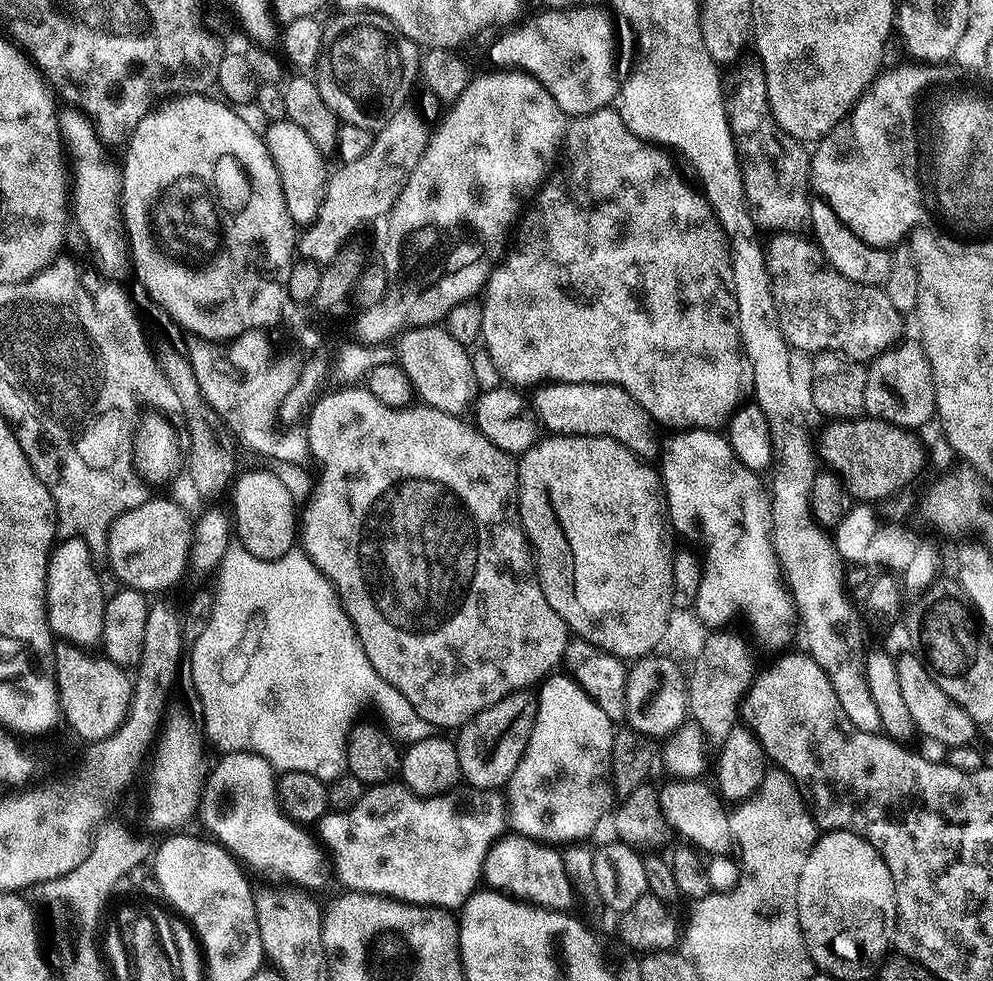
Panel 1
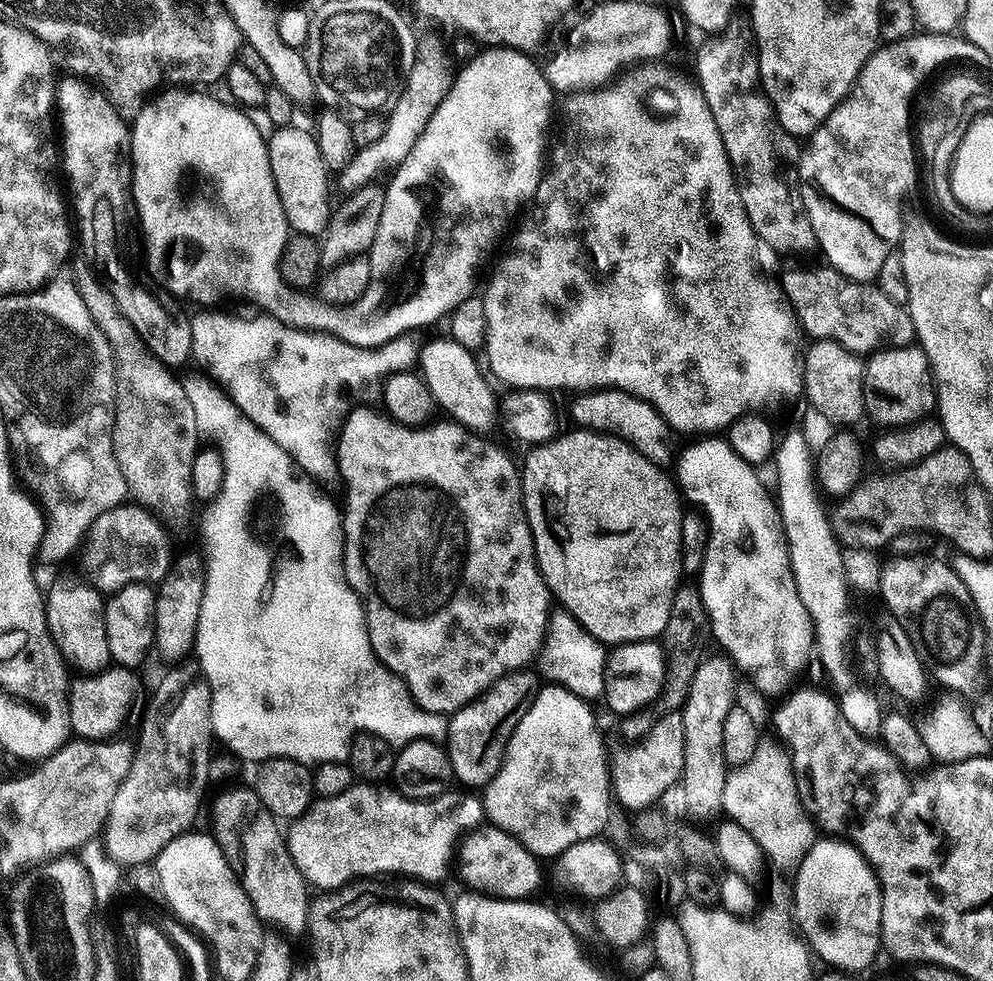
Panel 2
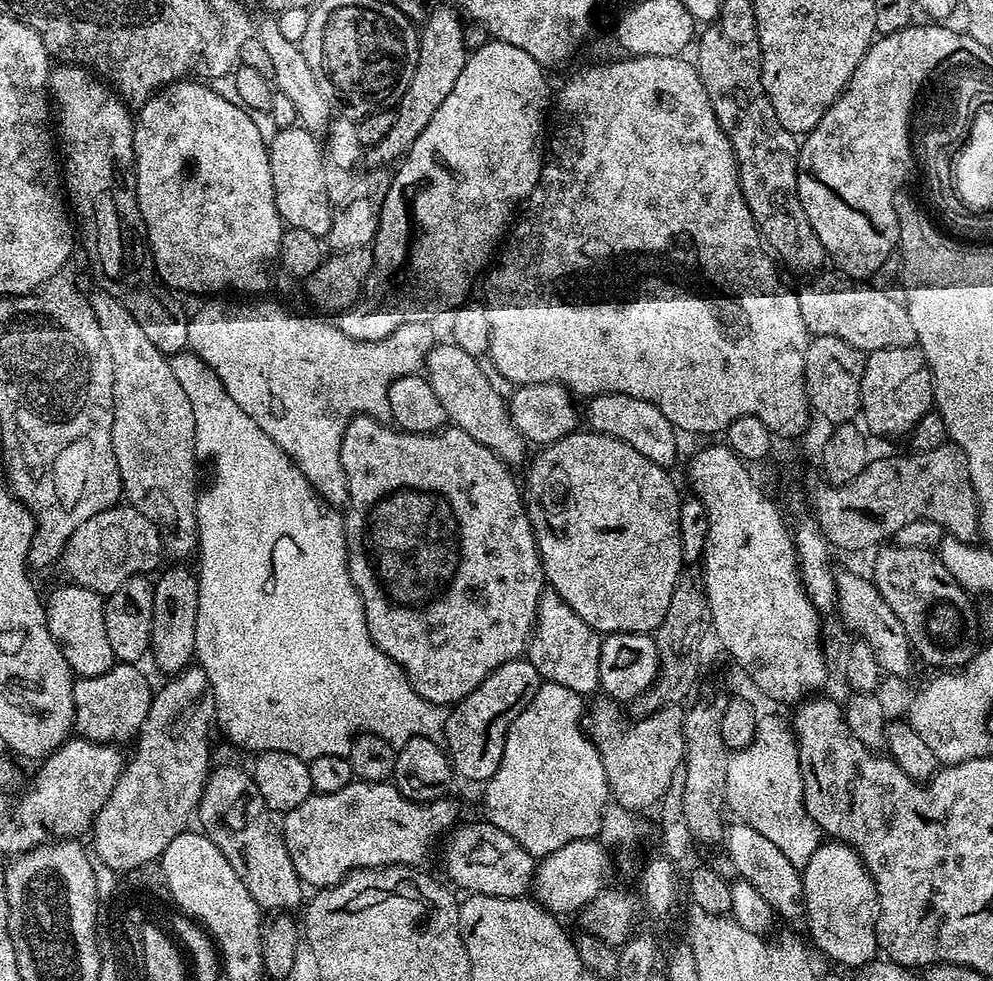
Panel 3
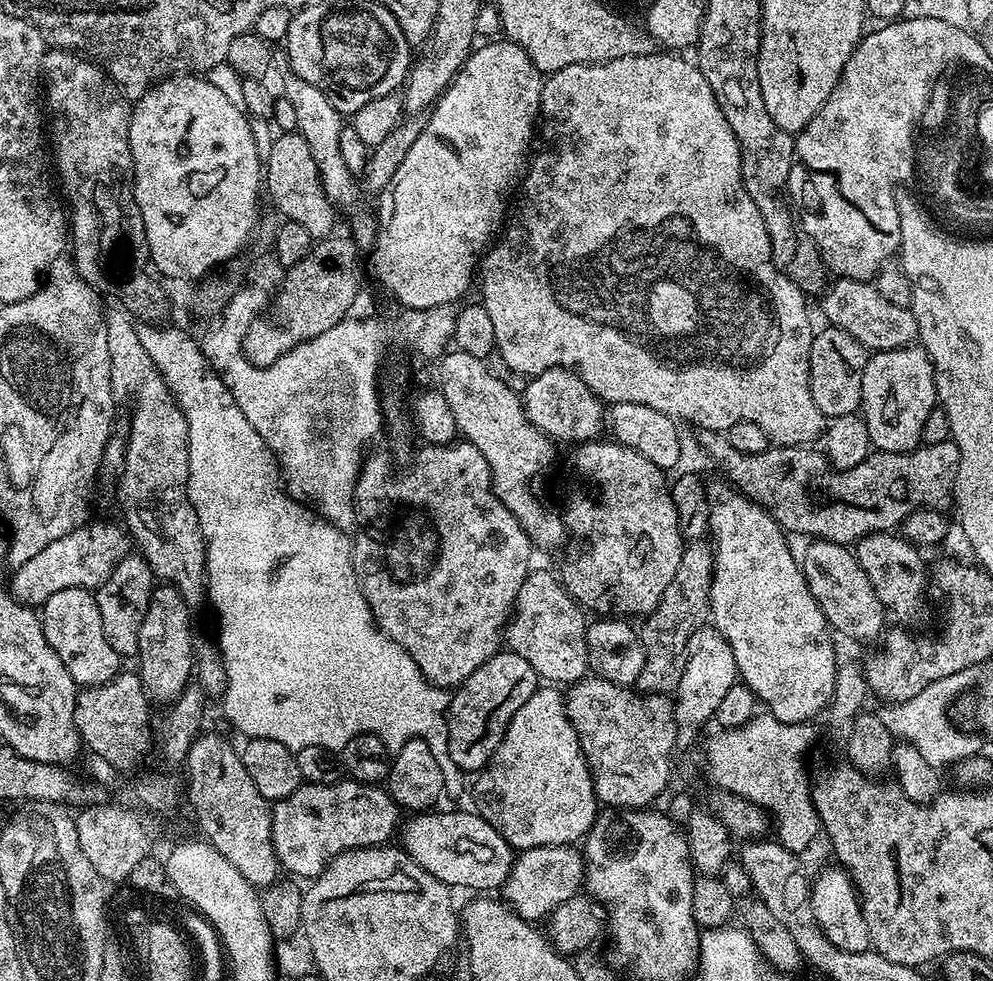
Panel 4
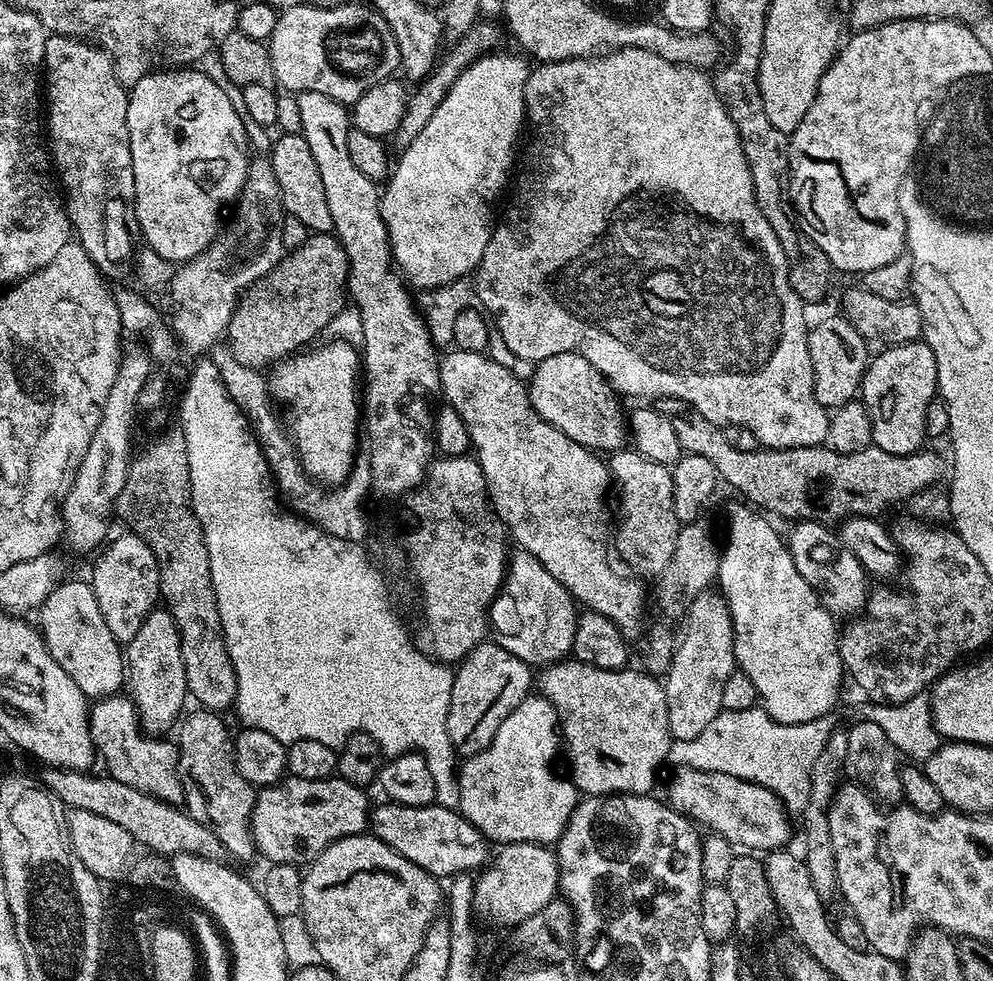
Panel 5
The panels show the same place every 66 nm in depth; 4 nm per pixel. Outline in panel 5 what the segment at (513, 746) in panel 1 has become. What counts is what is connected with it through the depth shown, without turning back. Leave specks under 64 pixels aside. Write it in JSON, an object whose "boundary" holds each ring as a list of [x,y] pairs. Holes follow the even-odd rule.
{"boundary":[[[485,642],[478,645],[454,672],[454,686],[450,690],[450,710],[446,718],[452,749],[457,757],[467,758],[482,754],[506,718],[533,691],[533,669],[522,658],[510,654],[502,645]]]}

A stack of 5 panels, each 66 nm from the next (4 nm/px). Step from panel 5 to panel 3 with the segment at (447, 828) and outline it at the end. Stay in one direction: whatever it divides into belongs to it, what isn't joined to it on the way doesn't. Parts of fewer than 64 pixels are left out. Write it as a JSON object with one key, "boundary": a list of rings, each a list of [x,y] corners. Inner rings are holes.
{"boundary":[[[487,822],[463,824],[451,829],[450,835],[443,841],[444,868],[449,876],[447,879],[457,889],[465,888],[463,891],[468,894],[523,897],[532,886],[532,855],[521,844],[514,842],[506,830],[498,830],[498,826]]]}

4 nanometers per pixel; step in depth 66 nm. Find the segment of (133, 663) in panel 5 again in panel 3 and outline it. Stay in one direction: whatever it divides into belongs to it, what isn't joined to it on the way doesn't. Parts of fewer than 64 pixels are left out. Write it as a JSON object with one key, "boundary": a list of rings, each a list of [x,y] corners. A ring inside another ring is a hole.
{"boundary":[[[176,562],[173,568],[165,567],[155,577],[156,585],[152,588],[150,599],[150,660],[166,674],[177,674],[193,663],[196,655],[196,607],[200,581],[197,573],[192,572],[183,563]]]}

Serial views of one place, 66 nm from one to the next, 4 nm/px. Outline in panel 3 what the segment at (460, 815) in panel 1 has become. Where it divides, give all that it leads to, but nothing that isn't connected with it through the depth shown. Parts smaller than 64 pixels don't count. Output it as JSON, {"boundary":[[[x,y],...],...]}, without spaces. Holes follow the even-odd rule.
{"boundary":[[[358,779],[342,786],[342,790],[317,792],[283,813],[282,831],[290,862],[294,862],[294,870],[301,881],[308,886],[313,884],[316,890],[337,884],[357,868],[385,868],[388,864],[423,865],[423,860],[432,852],[432,842],[436,839],[439,841],[445,833],[457,827],[461,819],[459,806],[448,799],[413,802],[405,798],[391,782]]]}

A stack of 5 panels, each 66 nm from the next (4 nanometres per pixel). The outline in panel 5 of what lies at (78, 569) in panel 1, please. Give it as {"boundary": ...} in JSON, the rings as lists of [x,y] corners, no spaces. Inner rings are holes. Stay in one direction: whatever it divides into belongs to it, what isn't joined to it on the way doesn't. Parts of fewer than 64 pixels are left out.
{"boundary":[[[61,579],[40,604],[40,635],[44,637],[54,662],[74,678],[74,686],[78,686],[84,696],[117,695],[123,689],[120,687],[126,684],[126,656],[121,641],[110,634],[110,626],[106,626],[106,618],[102,618],[102,610],[98,610],[98,598],[94,598],[91,583],[87,579],[68,579]]]}

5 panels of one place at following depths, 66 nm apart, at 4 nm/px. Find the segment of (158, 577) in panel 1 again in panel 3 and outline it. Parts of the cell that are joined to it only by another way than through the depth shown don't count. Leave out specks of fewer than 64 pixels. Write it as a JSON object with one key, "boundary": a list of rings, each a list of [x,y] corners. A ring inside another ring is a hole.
{"boundary":[[[113,506],[94,514],[94,518],[82,522],[82,526],[78,526],[78,530],[74,530],[74,534],[70,534],[70,538],[64,543],[62,551],[59,553],[61,555],[60,564],[64,567],[65,574],[68,575],[65,577],[71,583],[81,584],[83,588],[89,588],[101,594],[111,594],[121,591],[125,587],[124,582],[131,576],[136,576],[139,572],[153,571],[152,573],[155,573],[161,567],[162,549],[160,536],[157,534],[155,526],[131,506],[120,507]]]}

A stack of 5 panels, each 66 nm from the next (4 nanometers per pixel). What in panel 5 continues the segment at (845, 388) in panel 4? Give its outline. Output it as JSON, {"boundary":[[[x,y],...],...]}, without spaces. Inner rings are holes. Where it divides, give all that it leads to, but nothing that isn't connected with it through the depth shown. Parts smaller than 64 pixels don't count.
{"boundary":[[[843,315],[828,316],[811,325],[808,333],[810,366],[814,370],[814,392],[818,402],[826,409],[841,408],[854,399],[864,380],[864,371],[870,363],[869,341]]]}

